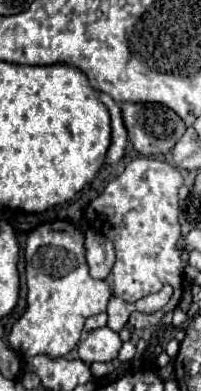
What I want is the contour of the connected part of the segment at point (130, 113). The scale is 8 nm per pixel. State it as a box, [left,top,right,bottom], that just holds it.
[121,102,185,156]

